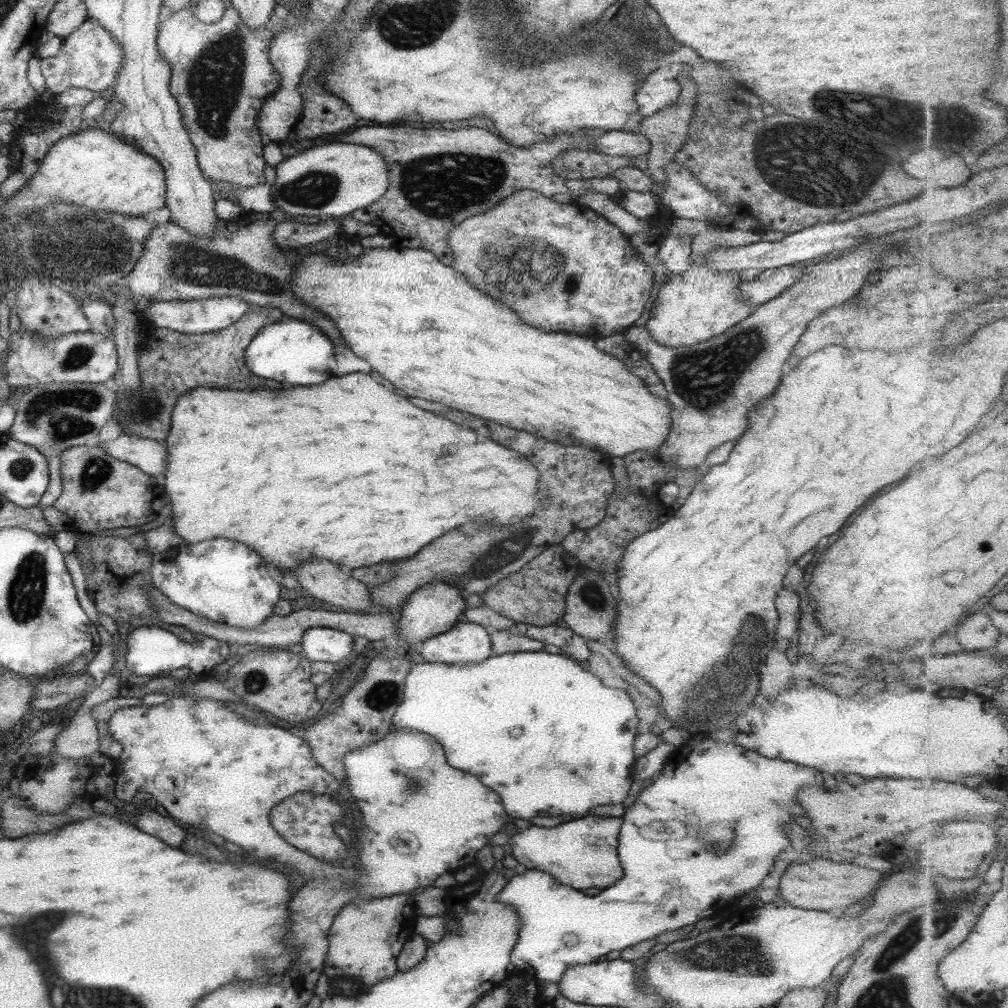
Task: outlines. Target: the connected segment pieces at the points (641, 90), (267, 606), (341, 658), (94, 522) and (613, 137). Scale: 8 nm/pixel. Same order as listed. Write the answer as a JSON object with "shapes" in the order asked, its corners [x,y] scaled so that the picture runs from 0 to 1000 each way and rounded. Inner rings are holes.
{"shapes":[[[[665,65],[646,70],[630,87],[628,100],[632,102],[633,113],[640,116],[667,104],[676,91],[671,75],[680,73],[676,67],[680,65]]],[[[221,534],[213,536],[195,537],[195,540],[179,541],[162,546],[159,549],[150,550],[150,563],[148,563],[149,575],[165,594],[171,599],[182,603],[184,606],[205,615],[219,617],[239,623],[251,623],[259,619],[267,610],[271,610],[271,602],[277,595],[278,579],[274,579],[265,569],[259,554],[245,544],[243,540],[227,538]]],[[[311,621],[309,623],[305,623],[305,625],[299,629],[299,633],[297,633],[297,639],[295,639],[295,641],[299,642],[297,645],[299,645],[301,651],[303,651],[307,657],[316,655],[316,657],[340,659],[346,651],[346,647],[348,647],[351,632],[353,631],[334,624]]],[[[96,441],[67,444],[60,450],[60,457],[62,486],[52,503],[64,510],[68,520],[73,522],[70,524],[71,528],[90,530],[96,525],[140,522],[156,514],[156,509],[164,500],[158,488],[159,482],[153,473],[144,471],[131,461],[115,456]]],[[[617,129],[600,130],[600,133],[594,133],[589,143],[591,145],[588,149],[592,152],[614,156],[642,153],[645,148],[645,143],[638,134]]]]}

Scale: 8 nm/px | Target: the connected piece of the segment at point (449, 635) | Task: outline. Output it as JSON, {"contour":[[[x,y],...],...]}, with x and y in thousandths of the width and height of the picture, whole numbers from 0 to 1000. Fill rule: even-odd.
{"contour":[[[453,617],[443,627],[426,631],[419,637],[417,649],[423,658],[441,659],[473,659],[489,650],[483,626],[465,617]]]}

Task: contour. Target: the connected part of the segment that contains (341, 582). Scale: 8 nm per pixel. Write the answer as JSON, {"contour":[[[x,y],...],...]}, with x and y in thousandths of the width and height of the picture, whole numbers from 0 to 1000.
{"contour":[[[305,556],[299,562],[291,563],[291,571],[300,582],[300,585],[309,593],[326,598],[338,606],[342,607],[358,607],[363,608],[368,606],[366,598],[366,584],[352,575],[346,569],[340,569],[336,562],[328,560],[326,556]]]}

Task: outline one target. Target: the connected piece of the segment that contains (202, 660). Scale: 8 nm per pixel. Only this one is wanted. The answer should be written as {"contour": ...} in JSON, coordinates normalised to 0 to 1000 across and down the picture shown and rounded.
{"contour":[[[138,622],[132,624],[125,633],[126,646],[124,647],[124,663],[134,671],[160,671],[162,667],[174,663],[188,663],[191,671],[204,671],[215,659],[223,657],[230,651],[231,641],[210,634],[209,632],[196,631],[191,637],[183,636],[156,622]]]}

